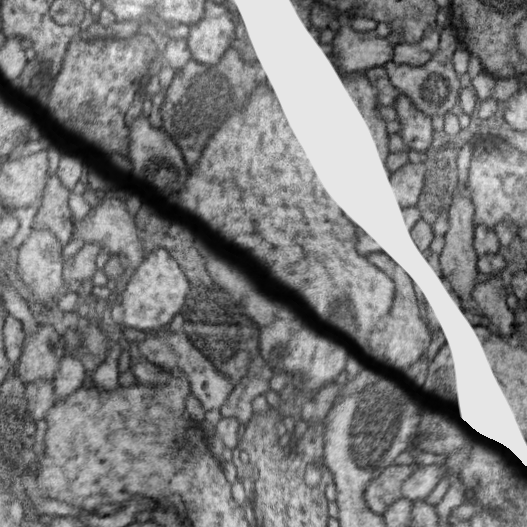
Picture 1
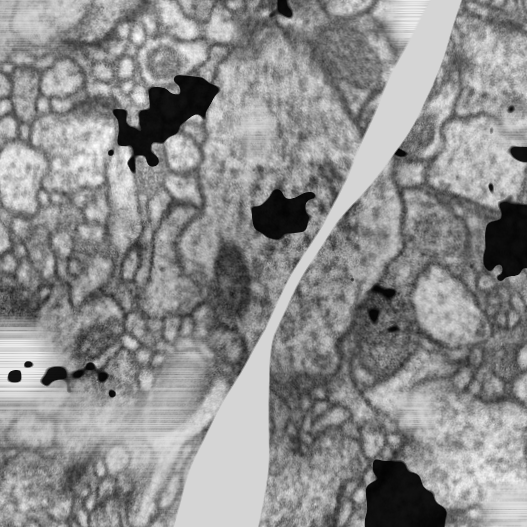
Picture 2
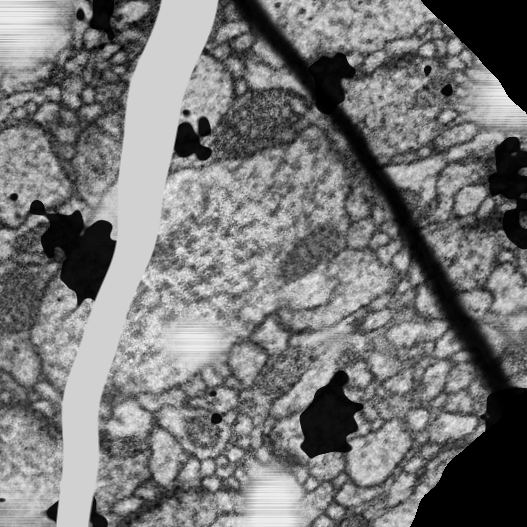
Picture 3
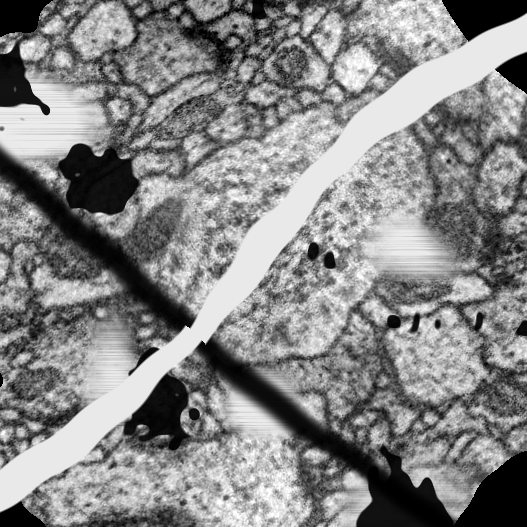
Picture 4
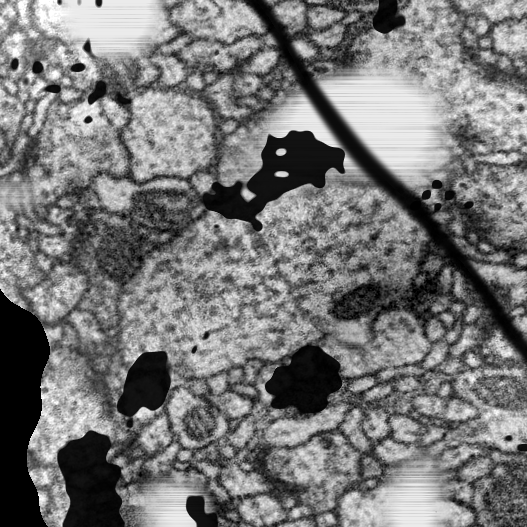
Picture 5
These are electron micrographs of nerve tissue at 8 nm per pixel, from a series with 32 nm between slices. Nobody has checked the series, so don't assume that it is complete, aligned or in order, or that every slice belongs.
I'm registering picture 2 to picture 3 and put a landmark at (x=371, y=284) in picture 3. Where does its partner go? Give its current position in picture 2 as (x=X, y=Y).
(x=162, y=288)

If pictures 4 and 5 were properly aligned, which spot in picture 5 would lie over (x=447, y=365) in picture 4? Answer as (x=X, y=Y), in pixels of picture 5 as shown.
(x=164, y=123)

